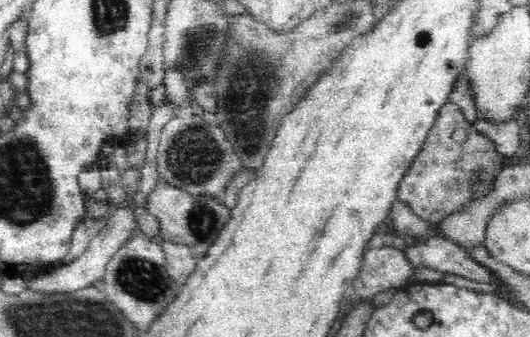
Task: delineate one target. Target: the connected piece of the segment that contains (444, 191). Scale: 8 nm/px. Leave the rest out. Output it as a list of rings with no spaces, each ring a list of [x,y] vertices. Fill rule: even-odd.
[[[445,102],[433,129],[428,132],[423,150],[401,180],[398,200],[406,203],[415,216],[425,221],[432,224],[442,221],[447,215],[469,204],[469,176],[473,170],[480,170],[484,178],[492,178],[495,182],[503,165],[497,161],[497,150],[494,148],[495,144],[467,121],[458,106]]]

